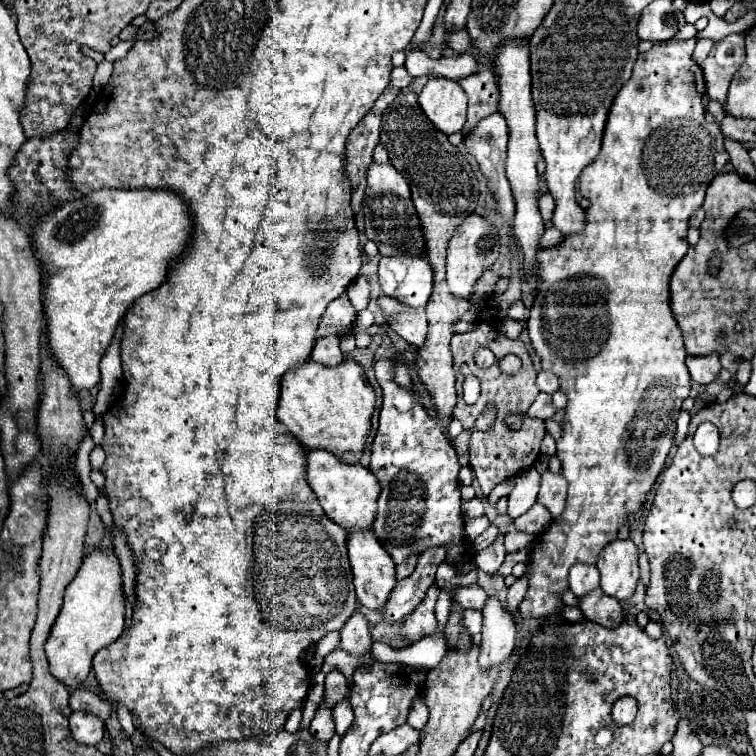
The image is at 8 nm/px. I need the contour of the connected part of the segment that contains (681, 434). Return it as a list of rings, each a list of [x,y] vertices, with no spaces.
[[[682,410],[680,416],[678,416],[678,420],[676,420],[676,444],[680,444],[686,438],[690,420],[692,420],[692,414],[688,410]]]

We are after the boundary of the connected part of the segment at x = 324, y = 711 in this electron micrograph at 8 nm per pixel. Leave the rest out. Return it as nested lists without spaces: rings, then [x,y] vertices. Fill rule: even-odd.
[[[328,704],[318,706],[316,716],[310,724],[310,732],[314,732],[316,738],[322,742],[328,742],[336,734],[336,728],[332,724],[332,706],[328,706]]]

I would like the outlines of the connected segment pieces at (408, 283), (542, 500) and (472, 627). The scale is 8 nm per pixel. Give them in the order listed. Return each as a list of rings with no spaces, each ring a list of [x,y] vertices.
[[[382,256],[378,266],[382,292],[412,306],[428,304],[434,288],[432,266],[416,256]]]
[[[550,470],[540,474],[540,489],[537,502],[544,505],[554,518],[562,514],[564,500],[566,500],[566,486],[562,474],[552,474]]]
[[[466,610],[464,612],[464,624],[466,624],[466,628],[468,628],[470,634],[478,634],[482,630],[482,624],[484,624],[482,612],[478,612],[478,610]]]

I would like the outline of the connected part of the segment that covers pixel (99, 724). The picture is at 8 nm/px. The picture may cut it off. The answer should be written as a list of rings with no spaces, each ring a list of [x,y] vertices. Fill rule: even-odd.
[[[72,712],[70,732],[76,742],[96,746],[104,738],[104,722],[88,712]]]

